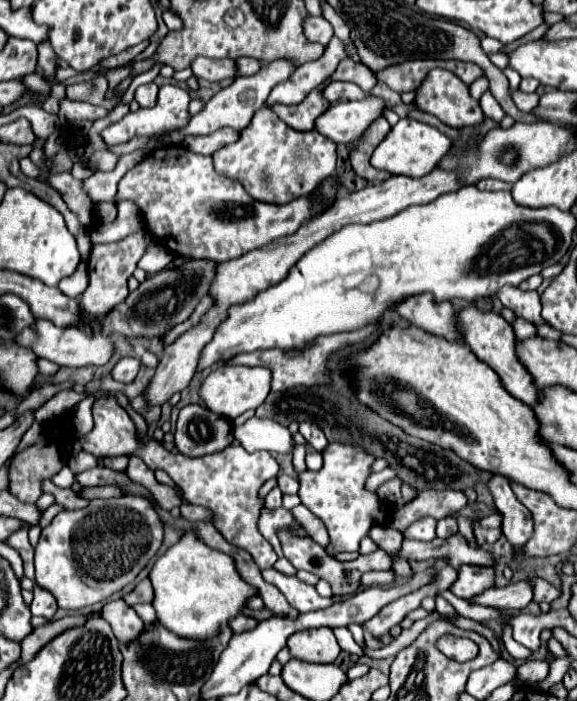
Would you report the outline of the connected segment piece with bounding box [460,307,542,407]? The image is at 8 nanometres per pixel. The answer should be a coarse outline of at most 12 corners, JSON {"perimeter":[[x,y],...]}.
{"perimeter":[[460,311],[464,343],[506,391],[536,407],[540,387],[516,357],[518,337],[498,313]]}

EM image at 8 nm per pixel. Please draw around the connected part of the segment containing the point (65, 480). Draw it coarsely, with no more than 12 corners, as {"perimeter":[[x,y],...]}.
{"perimeter":[[68,467],[52,477],[58,487],[72,487],[74,473]]}

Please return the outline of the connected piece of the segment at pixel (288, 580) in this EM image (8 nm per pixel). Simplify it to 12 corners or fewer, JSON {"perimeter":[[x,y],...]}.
{"perimeter":[[264,569],[268,583],[284,593],[288,603],[310,613],[326,609],[332,599],[320,597],[298,577]]}

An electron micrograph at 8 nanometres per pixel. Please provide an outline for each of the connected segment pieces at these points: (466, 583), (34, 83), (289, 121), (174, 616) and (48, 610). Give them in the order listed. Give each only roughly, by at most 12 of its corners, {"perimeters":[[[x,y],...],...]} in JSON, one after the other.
{"perimeters":[[[480,565],[458,567],[450,585],[456,597],[474,597],[494,585],[494,571]],[[38,73],[24,77],[22,83],[32,91],[50,95],[50,85]],[[320,91],[298,105],[276,103],[270,109],[292,129],[310,131],[328,109]],[[182,535],[152,567],[170,633],[216,637],[258,589],[236,561]],[[34,585],[32,615],[52,619],[58,609],[50,591]]]}

